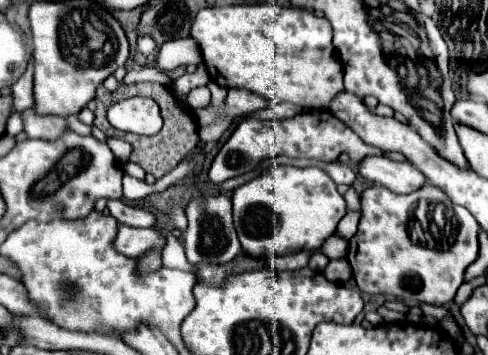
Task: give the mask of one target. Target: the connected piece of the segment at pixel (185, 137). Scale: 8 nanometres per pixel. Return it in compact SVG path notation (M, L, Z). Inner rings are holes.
M158 83L120 85L118 91L114 91L114 93L110 93L108 89L104 89L104 85L100 85L100 87L96 89L96 97L88 103L88 109L96 115L94 125L96 125L102 133L106 133L108 137L118 137L118 139L128 141L128 143L132 145L130 161L132 161L132 163L138 163L146 173L154 175L156 179L164 177L170 169L174 169L174 167L200 143L200 139L198 139L198 125L196 125L194 115L178 103L176 95L174 95L168 87L158 85ZM128 97L150 97L150 99L154 99L154 101L158 103L160 113L162 113L162 119L164 119L164 127L160 129L160 133L156 133L156 135L152 135L152 137L144 137L144 135L134 135L134 133L118 131L118 129L114 129L114 127L108 123L106 111L110 109L110 105L114 105L114 103L118 103L118 101L122 101L122 99L128 99Z

